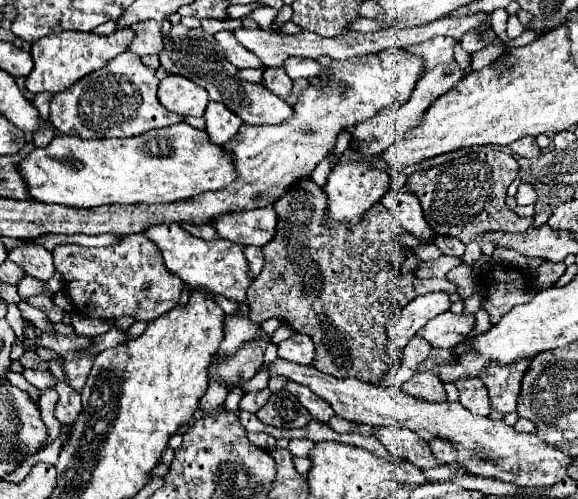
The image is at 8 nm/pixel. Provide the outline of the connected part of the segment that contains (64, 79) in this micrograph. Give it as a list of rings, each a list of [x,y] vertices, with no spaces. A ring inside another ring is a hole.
[[[133,29],[115,31],[107,37],[93,35],[93,33],[81,33],[81,31],[63,31],[63,33],[47,35],[47,37],[35,41],[31,47],[31,57],[33,57],[35,65],[33,65],[33,71],[27,75],[25,87],[33,95],[43,93],[43,91],[53,93],[53,95],[59,91],[65,91],[67,87],[71,87],[73,83],[77,83],[85,75],[107,65],[119,53],[127,51],[133,37],[135,37]]]

